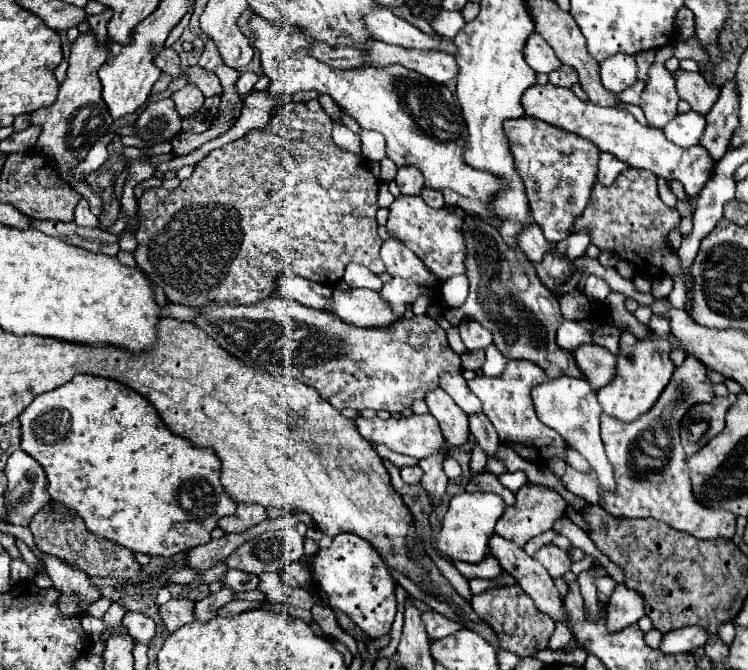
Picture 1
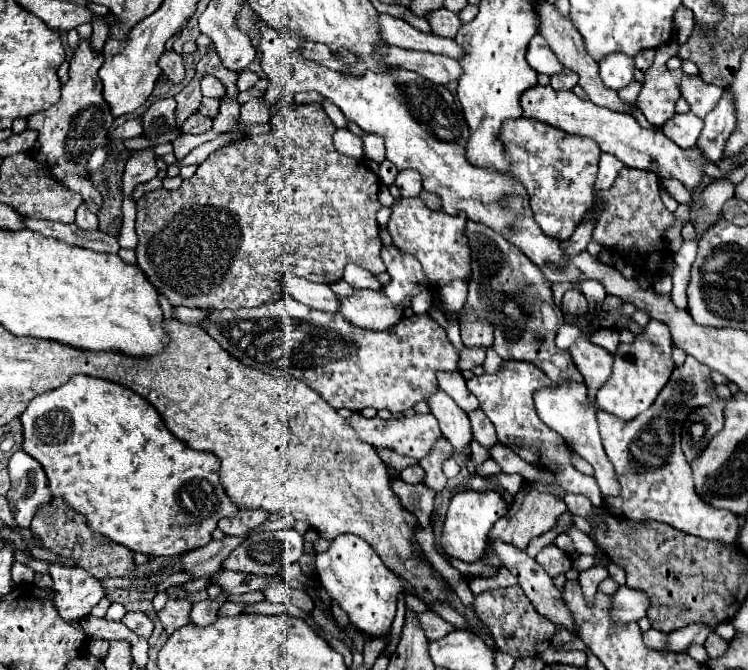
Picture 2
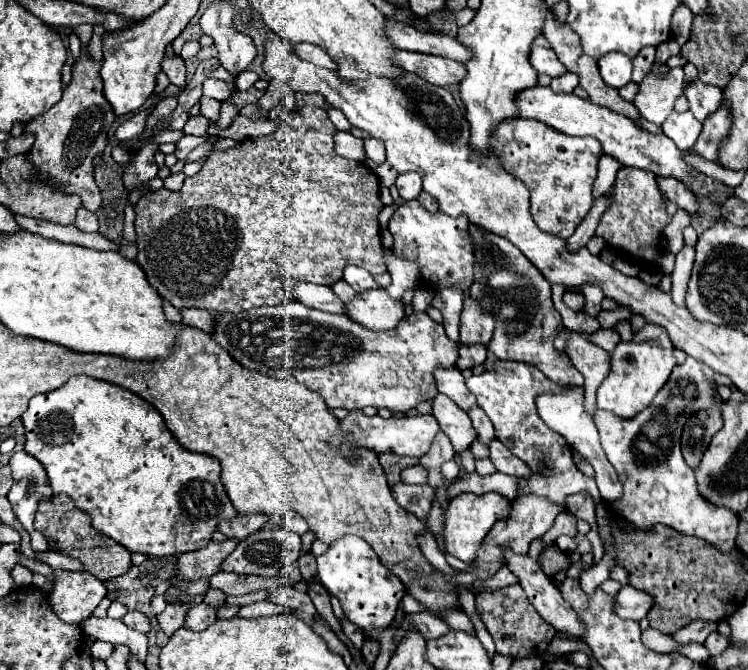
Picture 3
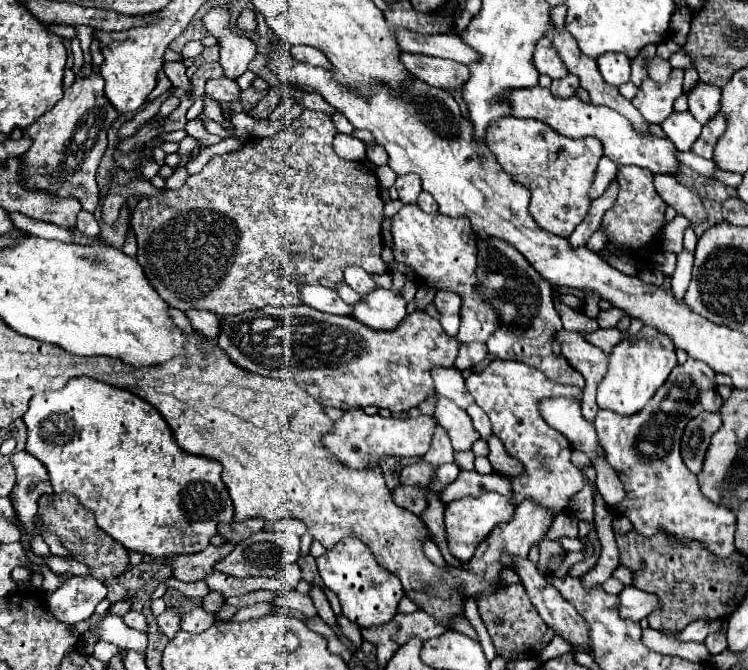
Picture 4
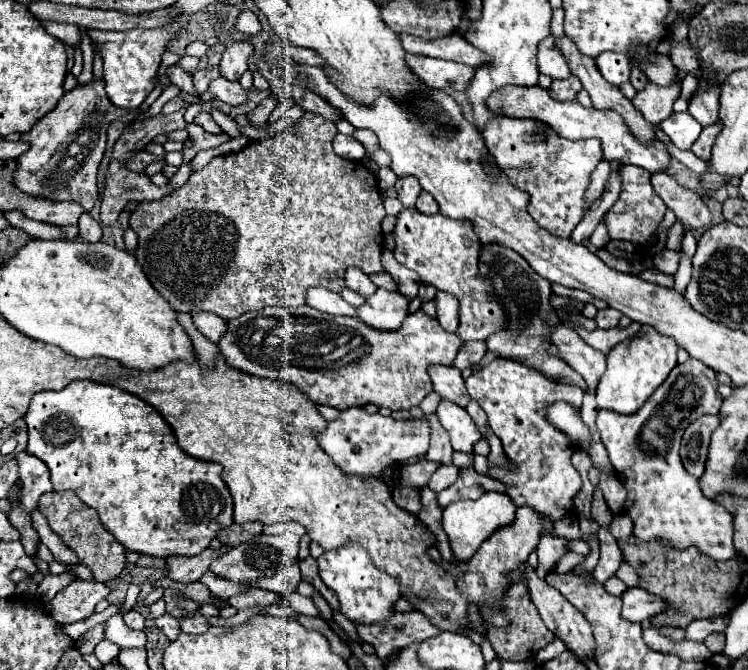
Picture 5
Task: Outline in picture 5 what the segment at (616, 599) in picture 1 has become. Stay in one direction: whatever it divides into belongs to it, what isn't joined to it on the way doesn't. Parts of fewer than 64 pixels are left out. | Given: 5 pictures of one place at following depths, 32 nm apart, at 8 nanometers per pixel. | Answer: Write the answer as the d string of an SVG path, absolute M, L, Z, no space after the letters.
M628 588L622 594L622 600L624 600L622 616L630 622L642 622L668 610L668 606L664 606L664 600L660 596L650 594L644 588Z

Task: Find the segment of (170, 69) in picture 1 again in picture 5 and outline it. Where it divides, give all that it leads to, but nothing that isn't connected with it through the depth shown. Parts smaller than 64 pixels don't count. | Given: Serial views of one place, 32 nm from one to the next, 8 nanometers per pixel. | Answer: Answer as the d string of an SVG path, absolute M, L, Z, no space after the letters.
M170 66L166 72L168 72L172 84L176 84L176 86L178 86L180 90L184 90L186 94L198 96L198 92L196 92L194 86L192 86L192 76L188 76L184 70L180 70L180 66Z

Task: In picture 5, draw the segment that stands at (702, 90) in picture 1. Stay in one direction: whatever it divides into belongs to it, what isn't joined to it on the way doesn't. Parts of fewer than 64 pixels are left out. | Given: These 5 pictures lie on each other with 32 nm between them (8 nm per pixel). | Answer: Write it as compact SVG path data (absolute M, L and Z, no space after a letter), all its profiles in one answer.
M712 88L706 92L696 92L690 100L688 112L702 124L710 126L712 122L718 122L718 94L720 88Z

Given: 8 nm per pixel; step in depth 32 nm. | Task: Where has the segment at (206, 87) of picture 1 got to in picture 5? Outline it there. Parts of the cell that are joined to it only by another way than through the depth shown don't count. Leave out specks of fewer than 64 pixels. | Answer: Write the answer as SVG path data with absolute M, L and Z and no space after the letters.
M218 78L214 82L210 82L210 88L208 88L218 100L230 104L230 106L242 106L248 102L248 96L246 96L246 90L238 84L238 82L228 82L226 78Z

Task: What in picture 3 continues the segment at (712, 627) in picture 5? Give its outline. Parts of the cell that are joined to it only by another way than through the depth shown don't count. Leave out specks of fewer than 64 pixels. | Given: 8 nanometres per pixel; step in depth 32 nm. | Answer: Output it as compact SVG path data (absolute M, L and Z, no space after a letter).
M692 622L690 626L684 626L682 630L678 630L672 638L678 642L678 644L688 644L688 642L704 642L706 636L710 632L716 632L718 630L718 624L714 622Z

